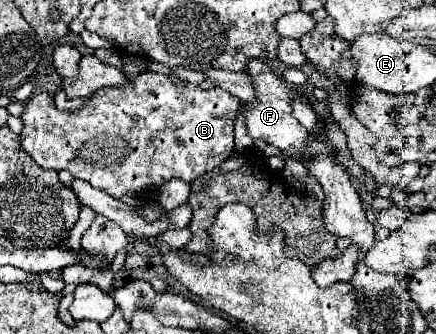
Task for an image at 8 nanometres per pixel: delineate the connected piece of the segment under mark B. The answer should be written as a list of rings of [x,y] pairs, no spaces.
[[[139,73],[123,87],[99,89],[91,101],[75,111],[59,111],[51,93],[37,93],[25,103],[21,149],[27,151],[43,169],[65,169],[73,177],[89,181],[93,187],[119,199],[129,191],[145,191],[149,185],[159,187],[177,177],[187,183],[209,173],[233,153],[233,121],[241,101],[231,93],[213,87],[199,89],[191,85],[177,85],[171,77],[161,73]]]

